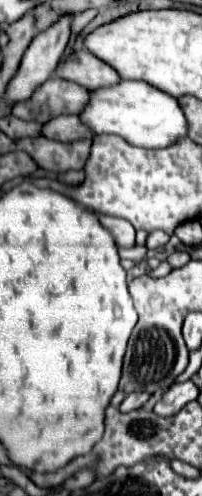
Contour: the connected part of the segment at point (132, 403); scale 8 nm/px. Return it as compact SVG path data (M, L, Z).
M140 392L140 394L128 394L124 398L124 402L120 404L120 410L122 412L130 412L130 410L136 410L136 408L142 408L142 404L148 402L148 394L146 392Z

